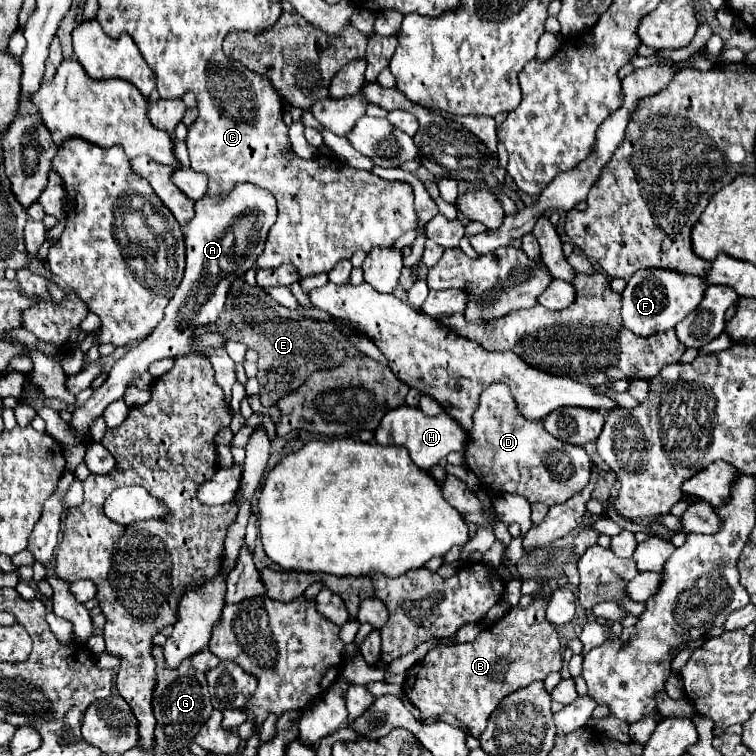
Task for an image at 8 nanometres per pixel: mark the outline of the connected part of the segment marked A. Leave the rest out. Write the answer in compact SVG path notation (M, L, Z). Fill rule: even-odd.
M241 184L237 190L221 196L203 196L195 202L195 214L183 228L185 234L185 246L187 246L187 266L183 280L179 288L175 290L175 296L165 308L165 318L157 324L157 328L147 336L143 342L139 342L135 348L129 348L125 356L121 356L113 368L107 374L107 380L93 390L93 396L73 412L71 426L85 438L89 432L89 424L95 416L103 414L103 410L119 400L127 386L137 386L141 390L151 390L153 378L147 368L155 360L171 358L177 354L185 354L191 348L191 334L193 324L207 324L219 318L223 312L227 290L233 278L243 276L245 270L253 268L253 262L257 254L261 254L265 244L265 234L273 226L277 218L277 206L275 198L257 186Z

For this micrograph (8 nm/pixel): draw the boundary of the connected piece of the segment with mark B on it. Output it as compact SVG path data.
M543 588L533 594L531 604L523 608L511 608L505 616L501 616L497 622L489 624L473 642L467 644L455 644L455 646L437 646L427 652L423 660L419 660L405 676L403 692L407 700L421 710L421 718L433 718L441 712L451 712L459 722L463 722L471 736L479 736L485 726L491 712L497 708L501 698L507 694L529 686L535 680L545 680L549 672L561 670L561 648L559 638L553 626L549 626L545 618L545 610L549 606L549 598L545 598Z

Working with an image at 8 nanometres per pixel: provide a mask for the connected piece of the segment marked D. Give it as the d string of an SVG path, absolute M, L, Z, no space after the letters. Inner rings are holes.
M491 384L483 390L479 408L473 414L473 434L465 448L465 464L479 476L481 484L491 486L493 490L521 494L531 504L543 502L545 506L567 502L569 498L579 494L591 478L591 460L587 452L581 446L559 442L557 438L547 434L541 420L529 422L521 414L517 414L517 406L509 394L509 386L505 384Z

